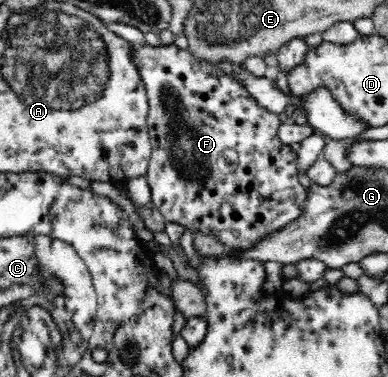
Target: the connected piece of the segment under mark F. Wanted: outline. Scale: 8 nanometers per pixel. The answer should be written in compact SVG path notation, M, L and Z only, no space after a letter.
M174 43L160 46L142 44L134 47L132 55L134 55L134 61L136 61L136 65L141 71L140 74L143 76L149 100L147 129L149 130L152 150L145 177L151 190L151 202L161 212L165 223L175 223L183 226L186 231L192 231L193 233L212 234L212 236L218 238L218 242L222 242L227 251L246 252L246 250L256 248L262 240L266 240L268 236L282 230L284 226L298 221L305 214L304 202L308 200L308 191L300 184L298 178L296 153L292 152L290 145L285 145L278 136L277 132L281 120L277 114L262 108L244 87L238 85L238 81L220 73L210 61L194 57L194 53L188 48L180 49Z

